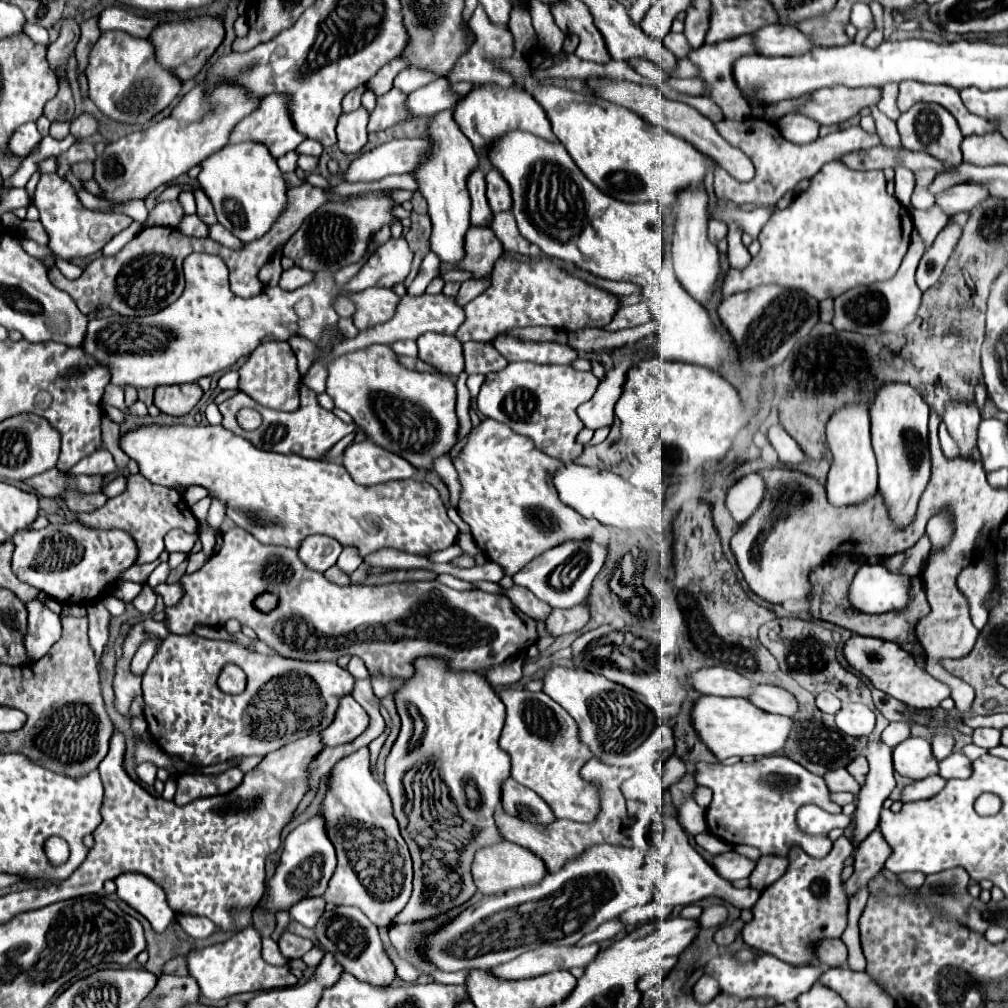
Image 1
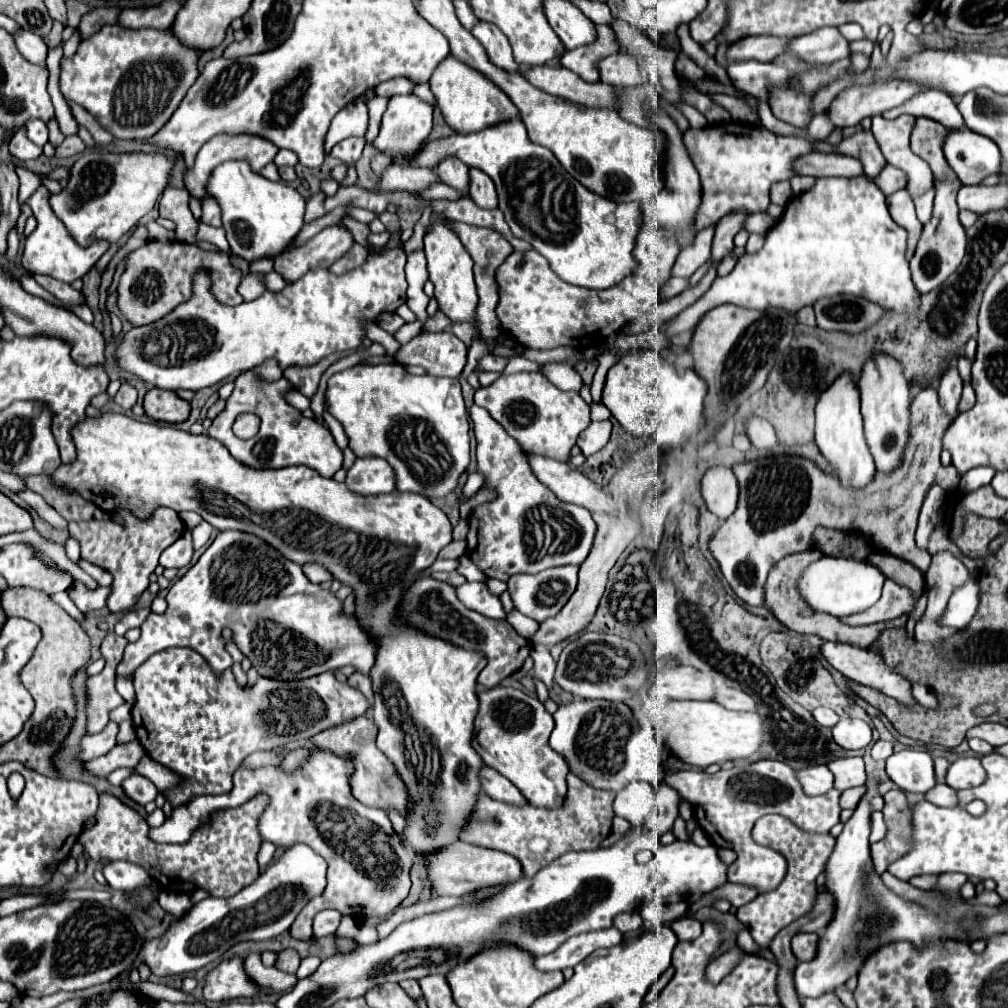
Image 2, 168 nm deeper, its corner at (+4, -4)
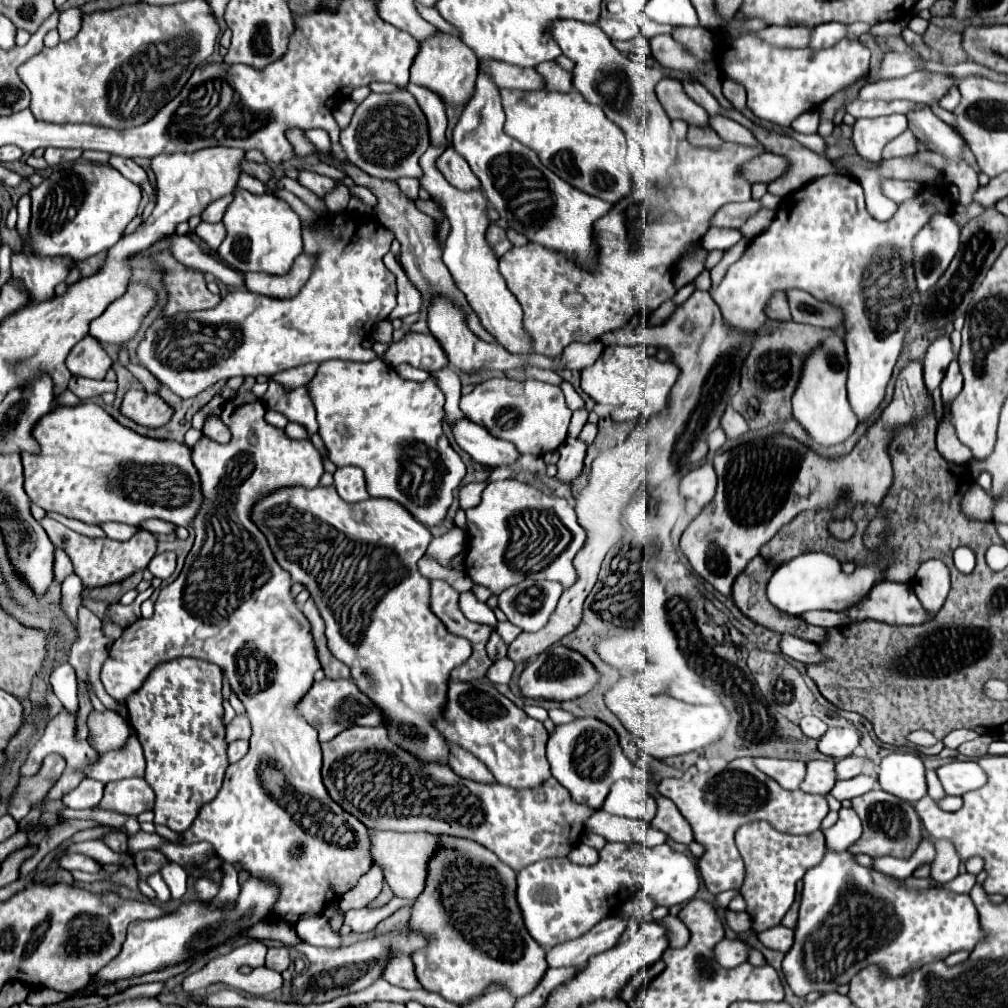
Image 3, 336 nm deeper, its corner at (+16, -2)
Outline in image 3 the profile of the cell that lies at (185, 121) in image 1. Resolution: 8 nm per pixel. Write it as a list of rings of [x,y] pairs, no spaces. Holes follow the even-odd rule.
[[[76,161],[56,167],[38,187],[30,191],[32,217],[28,247],[38,257],[70,257],[74,263],[116,245],[126,225],[138,215],[140,187],[110,165]]]

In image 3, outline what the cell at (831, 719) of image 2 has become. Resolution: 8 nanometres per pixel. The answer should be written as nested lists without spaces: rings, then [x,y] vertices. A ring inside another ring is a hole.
[[[804,717],[800,723],[800,729],[802,729],[802,733],[806,735],[806,737],[810,737],[810,739],[820,739],[824,733],[826,733],[826,723],[824,721],[820,721],[818,717]]]

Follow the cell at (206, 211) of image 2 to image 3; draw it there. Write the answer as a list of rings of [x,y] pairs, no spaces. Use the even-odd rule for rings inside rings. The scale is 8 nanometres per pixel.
[[[226,195],[226,197],[220,197],[220,199],[212,201],[212,203],[204,209],[202,219],[208,221],[208,223],[218,223],[218,221],[222,221],[222,217],[224,217],[224,209],[230,205],[232,197],[234,197],[234,195]]]

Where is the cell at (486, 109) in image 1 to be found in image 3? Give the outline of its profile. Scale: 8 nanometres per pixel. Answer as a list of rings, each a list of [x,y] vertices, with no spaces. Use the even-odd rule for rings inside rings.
[[[442,31],[420,41],[420,53],[416,55],[416,61],[412,63],[410,69],[412,83],[434,89],[434,93],[444,97],[446,105],[454,107],[466,105],[466,101],[472,99],[476,75],[478,75],[478,59],[474,57],[474,51],[468,49],[458,37]]]

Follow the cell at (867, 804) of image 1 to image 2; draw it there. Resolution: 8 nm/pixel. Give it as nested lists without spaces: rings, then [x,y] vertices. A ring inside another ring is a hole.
[[[870,775],[866,781],[866,795],[860,799],[854,815],[844,823],[842,833],[836,839],[834,853],[826,863],[826,887],[836,899],[836,913],[832,923],[820,935],[822,941],[818,945],[816,959],[810,963],[798,963],[794,971],[794,985],[800,997],[818,997],[822,993],[834,991],[838,985],[846,983],[852,975],[858,973],[864,959],[876,951],[878,947],[892,941],[910,941],[916,947],[922,947],[930,941],[946,941],[958,933],[950,923],[942,923],[934,913],[918,907],[916,903],[908,903],[898,895],[892,895],[882,883],[882,879],[874,873],[870,859],[870,801],[878,795],[878,777]]]

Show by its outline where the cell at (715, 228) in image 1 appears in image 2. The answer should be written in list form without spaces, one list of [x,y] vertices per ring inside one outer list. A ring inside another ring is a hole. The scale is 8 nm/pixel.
[[[732,213],[726,215],[718,225],[712,241],[712,259],[718,263],[724,255],[728,255],[734,249],[734,235],[742,229],[742,223],[746,219],[746,213]]]

